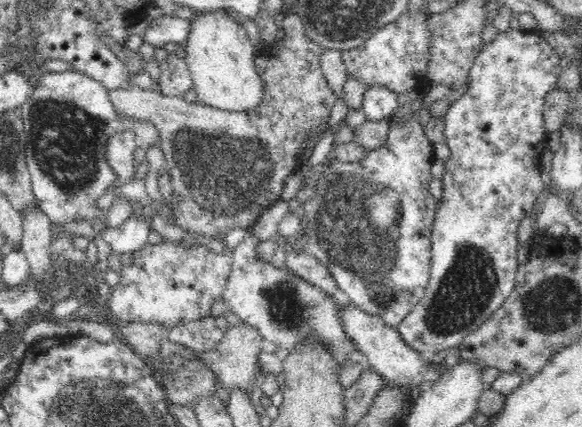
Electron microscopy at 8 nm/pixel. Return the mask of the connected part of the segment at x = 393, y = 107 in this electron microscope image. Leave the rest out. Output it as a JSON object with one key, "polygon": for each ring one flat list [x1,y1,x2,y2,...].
{"polygon":[[368,87,363,110,368,121,390,120,395,114,401,113,398,95,386,87]]}

